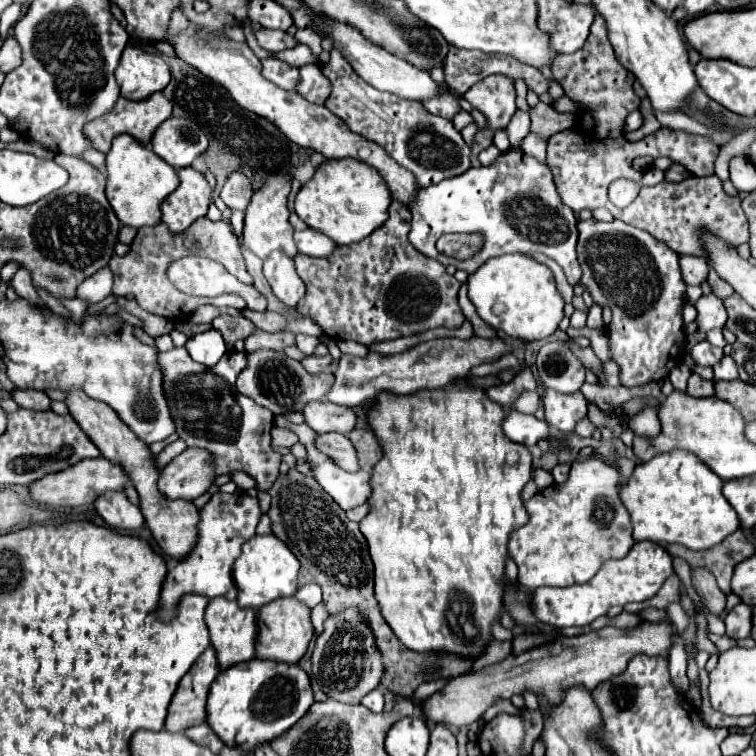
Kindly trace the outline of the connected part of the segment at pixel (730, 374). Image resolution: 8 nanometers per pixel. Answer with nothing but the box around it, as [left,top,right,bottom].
[714,355,738,381]

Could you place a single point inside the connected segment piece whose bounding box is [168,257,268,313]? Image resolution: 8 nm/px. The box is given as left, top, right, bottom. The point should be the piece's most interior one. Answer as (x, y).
(197, 276)

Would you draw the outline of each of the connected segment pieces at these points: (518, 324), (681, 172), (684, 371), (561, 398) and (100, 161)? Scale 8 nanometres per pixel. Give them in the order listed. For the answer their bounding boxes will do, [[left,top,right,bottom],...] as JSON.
[[468,255,564,341],[664,163,690,183],[668,363,692,391],[544,389,588,435],[82,149,104,171]]

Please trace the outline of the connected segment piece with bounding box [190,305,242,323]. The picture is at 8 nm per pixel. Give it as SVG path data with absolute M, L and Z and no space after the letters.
M202 305L196 313L190 315L192 323L212 323L212 319L216 319L218 315L242 315L240 311L232 309L232 307L214 307L214 305Z

